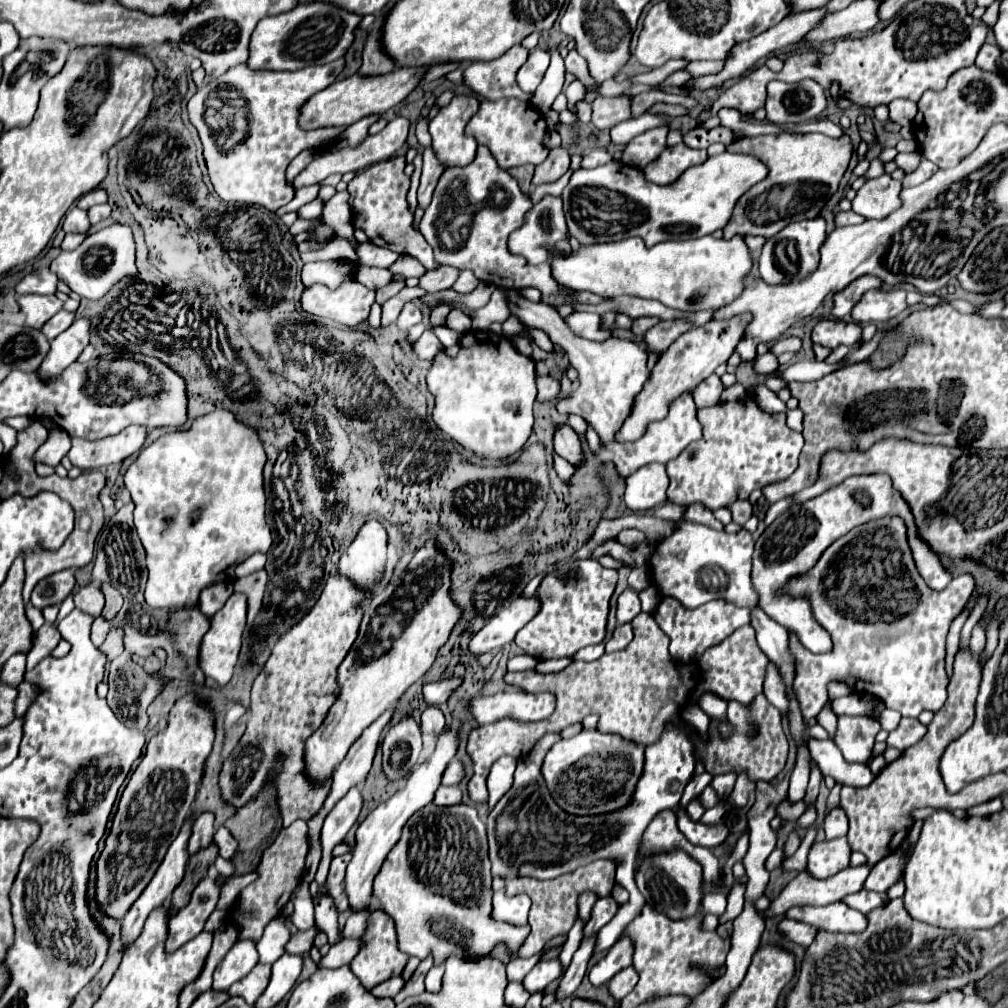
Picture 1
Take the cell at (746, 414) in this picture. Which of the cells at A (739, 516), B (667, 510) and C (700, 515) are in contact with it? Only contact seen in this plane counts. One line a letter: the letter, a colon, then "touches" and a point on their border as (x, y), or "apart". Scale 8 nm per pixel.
A: touches (736, 499)
B: touches (677, 504)
C: touches (700, 504)

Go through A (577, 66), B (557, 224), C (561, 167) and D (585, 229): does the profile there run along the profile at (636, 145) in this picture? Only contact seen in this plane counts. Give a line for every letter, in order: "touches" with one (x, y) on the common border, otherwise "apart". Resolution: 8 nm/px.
A: apart
B: apart
C: apart
D: touches (631, 165)

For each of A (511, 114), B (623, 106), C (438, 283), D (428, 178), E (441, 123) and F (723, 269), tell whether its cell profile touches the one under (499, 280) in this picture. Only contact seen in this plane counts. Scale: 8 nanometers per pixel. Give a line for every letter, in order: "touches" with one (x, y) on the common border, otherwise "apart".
A: touches (493, 157)
B: apart
C: touches (449, 265)
D: touches (434, 190)
E: touches (466, 165)
F: touches (552, 274)

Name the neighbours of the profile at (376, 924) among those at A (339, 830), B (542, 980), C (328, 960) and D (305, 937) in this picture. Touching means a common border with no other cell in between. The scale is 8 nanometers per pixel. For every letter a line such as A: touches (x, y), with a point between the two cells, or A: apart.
A: apart
B: apart
C: touches (357, 952)
D: apart

